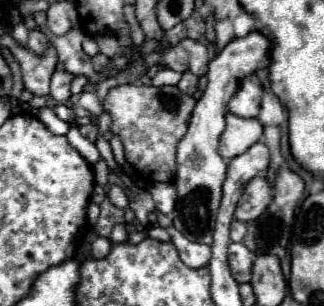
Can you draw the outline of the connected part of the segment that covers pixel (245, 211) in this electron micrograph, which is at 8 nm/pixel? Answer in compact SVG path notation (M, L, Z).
M257 176L245 186L245 192L239 198L239 204L235 210L235 218L239 222L253 222L267 210L271 200L273 200L271 184L265 178Z

